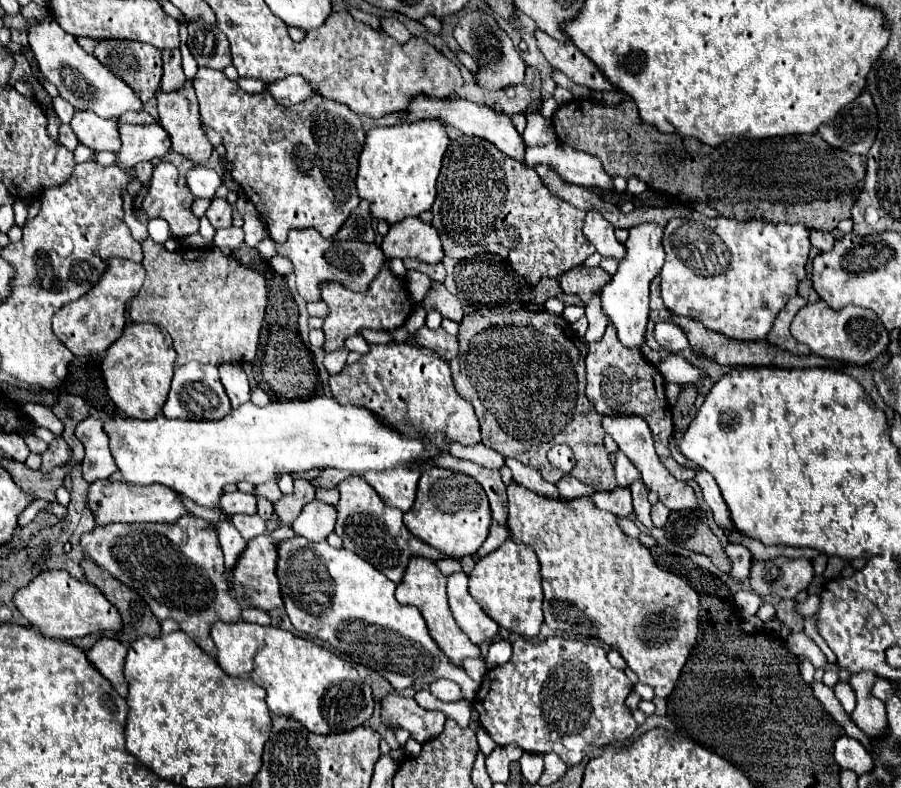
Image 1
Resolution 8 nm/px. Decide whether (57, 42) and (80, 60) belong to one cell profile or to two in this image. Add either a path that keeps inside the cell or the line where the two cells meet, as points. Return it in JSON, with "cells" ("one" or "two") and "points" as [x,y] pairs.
{"cells":"one","points":[[69,54]]}

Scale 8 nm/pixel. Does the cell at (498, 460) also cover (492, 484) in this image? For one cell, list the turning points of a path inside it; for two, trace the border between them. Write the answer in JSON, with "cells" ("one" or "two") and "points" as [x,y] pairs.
{"cells":"two","points":[[446,450],[450,455],[456,457],[456,459],[473,461],[474,463],[477,463],[478,465],[487,468],[499,469]]}

